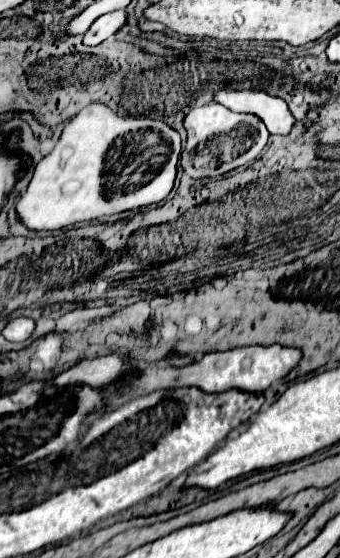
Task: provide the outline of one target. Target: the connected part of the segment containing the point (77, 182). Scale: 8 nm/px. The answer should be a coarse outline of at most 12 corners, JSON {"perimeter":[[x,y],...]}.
{"perimeter":[[89,104],[17,202],[43,232],[159,204],[181,138]]}

